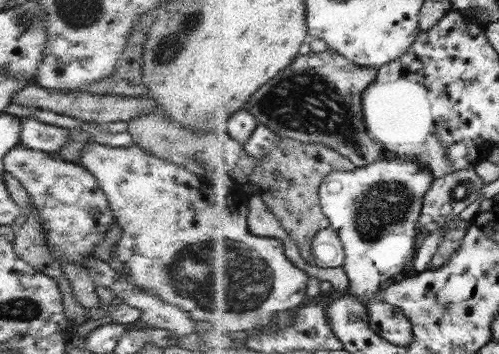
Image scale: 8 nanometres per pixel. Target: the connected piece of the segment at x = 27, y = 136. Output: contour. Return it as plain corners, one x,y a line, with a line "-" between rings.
31,116
20,118
22,126
19,145
23,147
51,154
59,151
67,141
67,128
47,124

